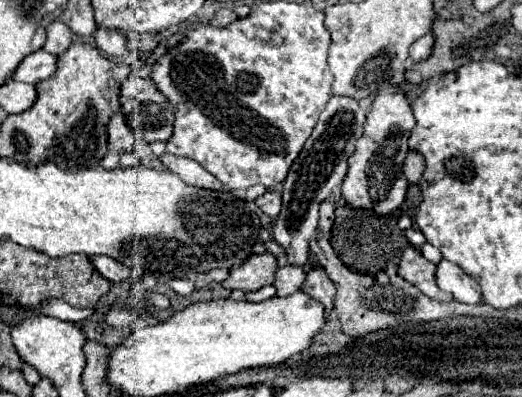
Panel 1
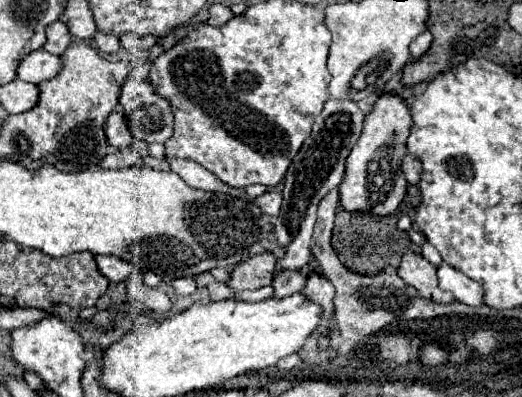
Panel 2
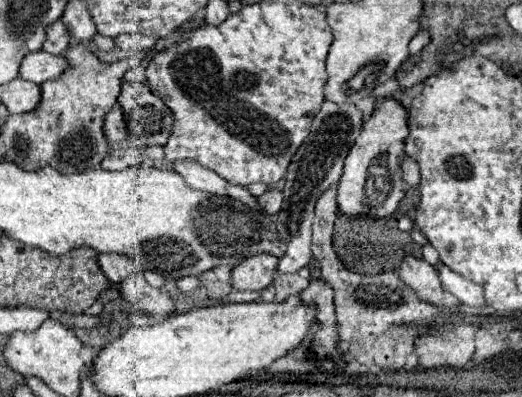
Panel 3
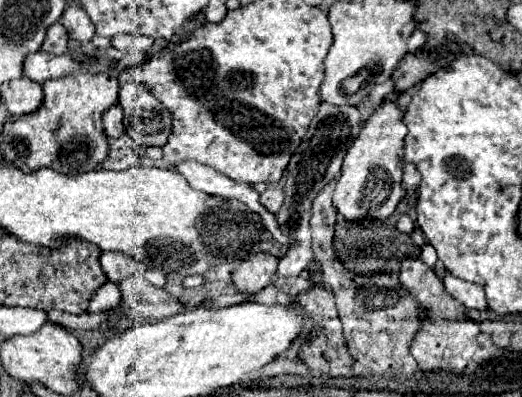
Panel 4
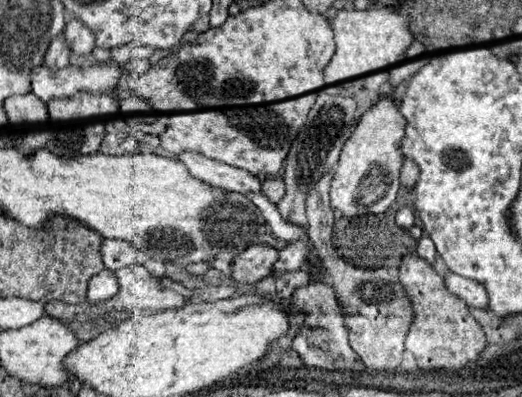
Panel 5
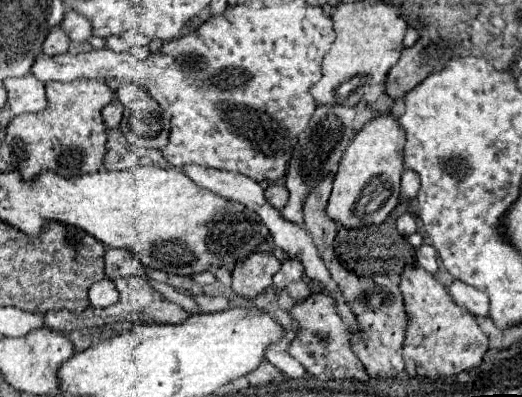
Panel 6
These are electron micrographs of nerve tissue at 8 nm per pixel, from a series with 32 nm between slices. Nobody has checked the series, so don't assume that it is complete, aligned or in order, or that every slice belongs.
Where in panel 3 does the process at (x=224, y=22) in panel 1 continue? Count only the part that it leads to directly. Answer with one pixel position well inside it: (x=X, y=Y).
(x=217, y=11)

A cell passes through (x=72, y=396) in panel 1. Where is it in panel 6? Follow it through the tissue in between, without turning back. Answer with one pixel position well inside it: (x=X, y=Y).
(x=32, y=364)

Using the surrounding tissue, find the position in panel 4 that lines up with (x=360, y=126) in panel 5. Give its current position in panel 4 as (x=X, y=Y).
(x=361, y=134)

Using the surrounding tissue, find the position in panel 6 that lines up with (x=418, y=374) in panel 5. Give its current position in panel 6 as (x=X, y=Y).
(x=419, y=378)

